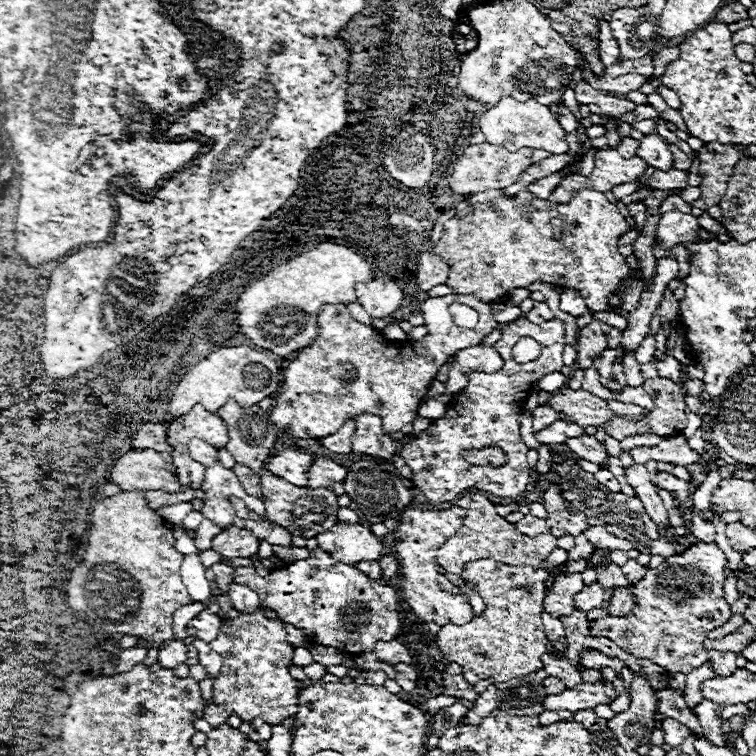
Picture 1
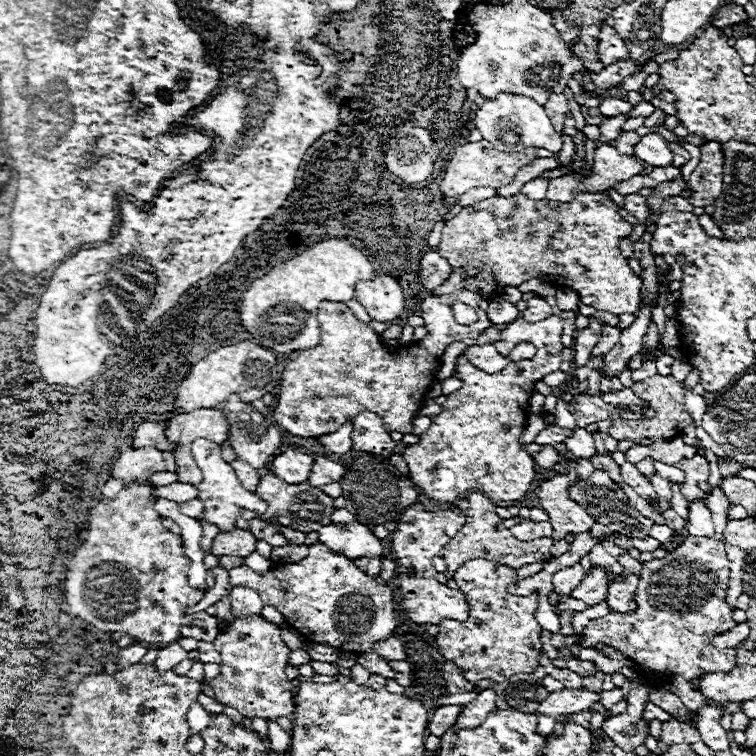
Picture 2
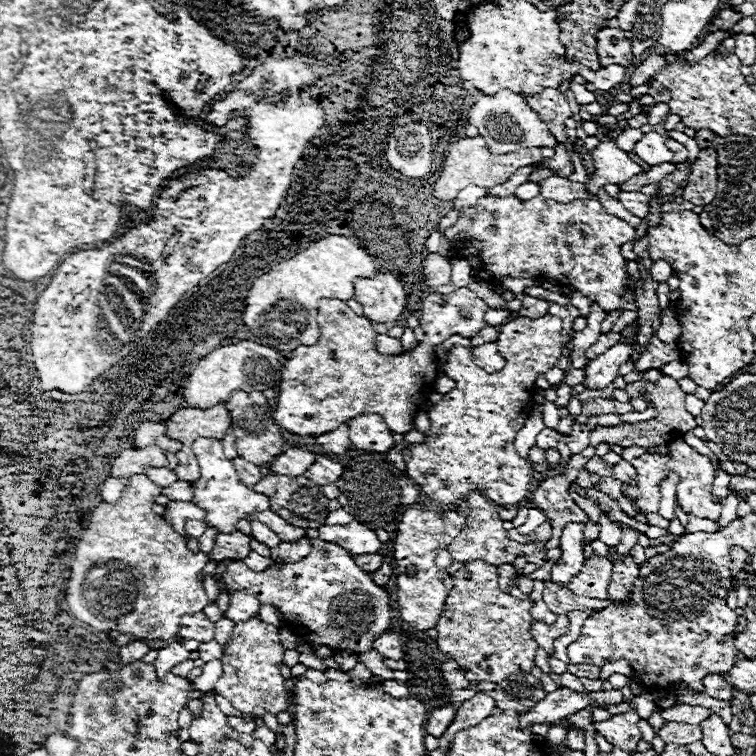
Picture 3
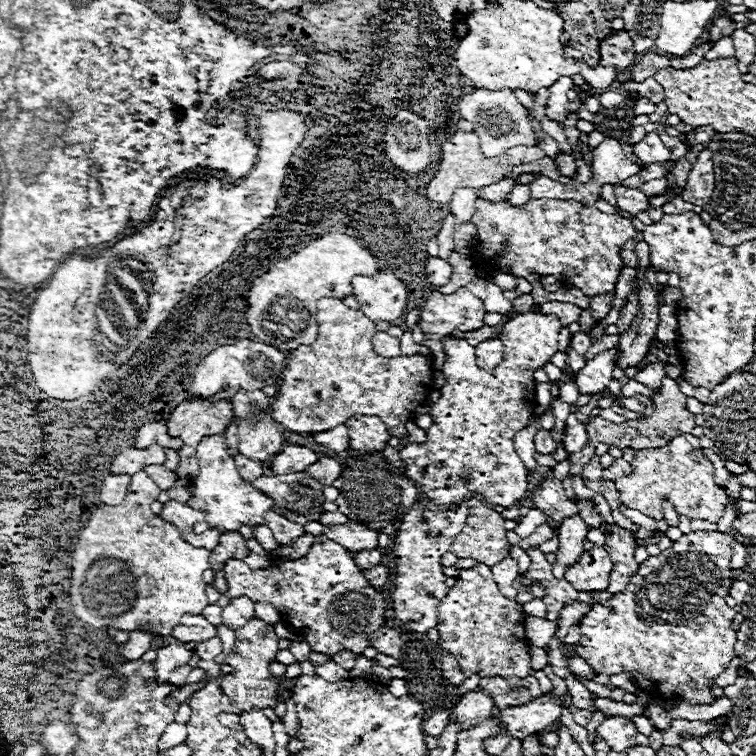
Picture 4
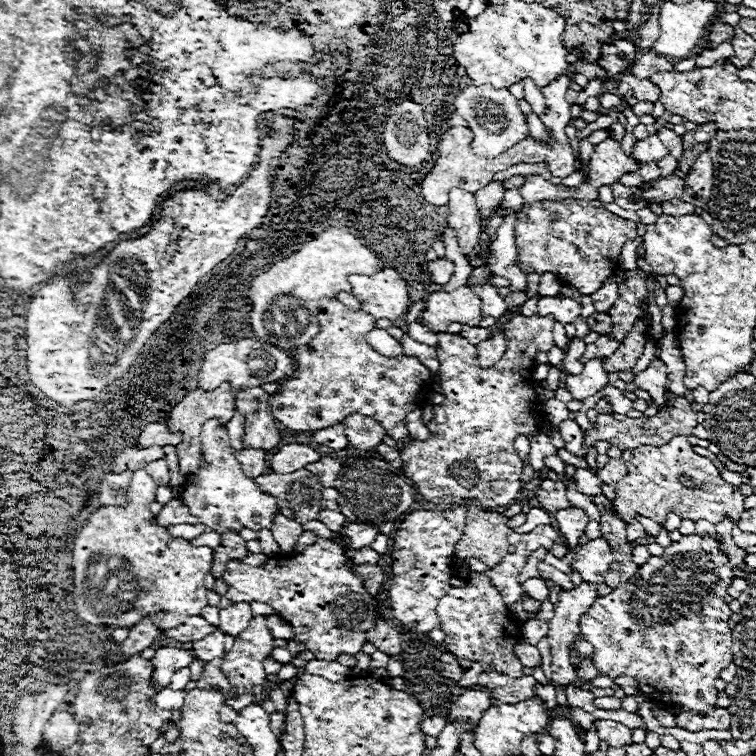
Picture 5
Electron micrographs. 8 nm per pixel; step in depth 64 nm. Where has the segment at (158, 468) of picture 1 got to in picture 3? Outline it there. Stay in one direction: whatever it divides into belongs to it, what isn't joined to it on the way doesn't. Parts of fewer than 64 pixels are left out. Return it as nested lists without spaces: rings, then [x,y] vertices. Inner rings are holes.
[[[158,446],[146,448],[128,448],[112,464],[112,476],[116,478],[132,478],[132,474],[146,474],[148,468],[166,466],[164,450]]]

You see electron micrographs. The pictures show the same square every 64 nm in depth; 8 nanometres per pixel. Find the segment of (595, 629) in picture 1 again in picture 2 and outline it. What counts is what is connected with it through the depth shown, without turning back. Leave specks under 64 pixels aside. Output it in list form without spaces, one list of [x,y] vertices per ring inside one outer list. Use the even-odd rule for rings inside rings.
[[[688,536],[676,550],[662,560],[644,562],[638,588],[634,594],[636,610],[628,614],[610,612],[604,618],[590,620],[582,630],[582,642],[570,646],[578,656],[580,648],[594,648],[594,644],[610,644],[630,656],[640,670],[654,670],[656,674],[680,674],[686,680],[696,674],[736,668],[736,650],[718,650],[710,646],[716,632],[726,632],[736,626],[732,608],[726,604],[728,564],[724,544],[716,538]]]

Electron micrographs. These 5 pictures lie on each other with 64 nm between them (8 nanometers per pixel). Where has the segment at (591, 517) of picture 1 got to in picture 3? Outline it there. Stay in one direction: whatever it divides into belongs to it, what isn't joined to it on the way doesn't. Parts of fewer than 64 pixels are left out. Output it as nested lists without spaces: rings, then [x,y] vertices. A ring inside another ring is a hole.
[[[586,488],[584,498],[596,500],[596,502],[598,502],[598,508],[600,508],[610,520],[614,520],[614,522],[624,522],[626,526],[630,526],[632,530],[638,530],[640,534],[644,534],[644,532],[648,530],[648,524],[642,524],[642,522],[630,518],[628,514],[624,514],[624,512],[620,510],[618,502],[612,500],[608,494],[604,494],[604,492],[600,492],[600,490],[594,490],[594,488]]]

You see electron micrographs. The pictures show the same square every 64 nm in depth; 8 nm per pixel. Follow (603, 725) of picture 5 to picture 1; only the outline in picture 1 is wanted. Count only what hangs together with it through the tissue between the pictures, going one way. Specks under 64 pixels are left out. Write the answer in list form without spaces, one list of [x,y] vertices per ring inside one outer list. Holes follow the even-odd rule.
[[[636,676],[630,684],[630,706],[618,712],[606,726],[618,738],[624,750],[636,750],[650,742],[652,728],[658,724],[652,716],[658,712],[658,698],[648,680]]]

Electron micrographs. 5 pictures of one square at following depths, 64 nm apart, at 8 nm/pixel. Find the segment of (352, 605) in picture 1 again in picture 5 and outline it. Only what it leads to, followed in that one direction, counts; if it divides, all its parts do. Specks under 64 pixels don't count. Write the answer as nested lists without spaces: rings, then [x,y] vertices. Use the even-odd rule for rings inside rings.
[[[318,536],[318,540],[298,556],[288,558],[272,558],[268,564],[254,568],[244,564],[242,560],[228,560],[226,570],[222,578],[228,584],[226,598],[232,602],[266,602],[270,604],[282,620],[286,620],[294,628],[294,640],[304,642],[310,652],[318,660],[336,660],[340,654],[358,654],[366,642],[366,632],[376,626],[376,620],[380,618],[380,606],[378,600],[364,588],[364,582],[352,572],[352,568],[346,562],[344,550],[334,540]]]

